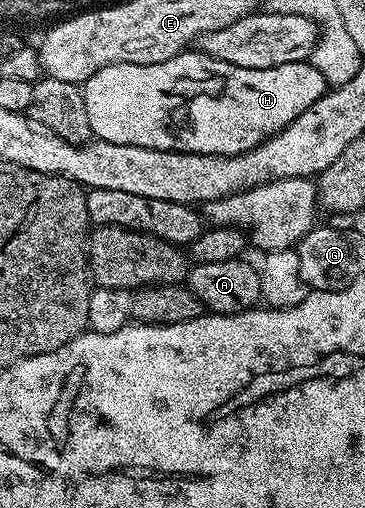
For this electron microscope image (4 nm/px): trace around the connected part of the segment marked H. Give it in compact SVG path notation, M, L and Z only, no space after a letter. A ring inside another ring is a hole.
M186 50L180 52L175 58L158 64L112 64L111 66L103 66L103 70L91 74L91 78L85 81L83 91L85 93L85 105L87 106L87 118L91 122L91 130L96 139L115 142L123 146L143 146L164 152L238 156L255 146L259 146L265 137L282 132L292 120L299 118L299 114L303 114L303 110L307 110L320 96L325 95L327 85L323 74L319 74L319 70L315 70L312 62L275 66L267 70L247 70L243 66L231 66L231 62L219 62L200 50Z

